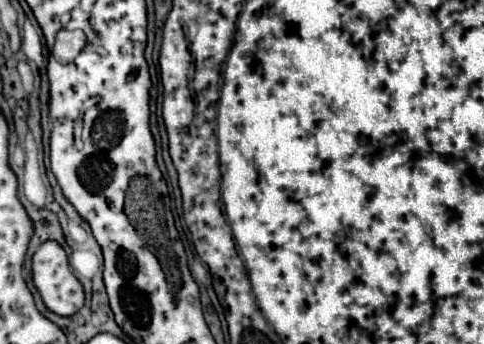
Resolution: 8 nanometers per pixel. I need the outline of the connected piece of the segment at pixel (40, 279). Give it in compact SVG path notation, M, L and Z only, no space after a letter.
M45 241L35 251L35 255L33 255L33 281L35 281L35 287L41 293L41 299L47 305L47 309L51 309L57 315L69 317L69 315L77 313L83 307L83 303L85 303L83 285L73 275L71 267L69 267L67 253L65 253L65 249L57 241Z

